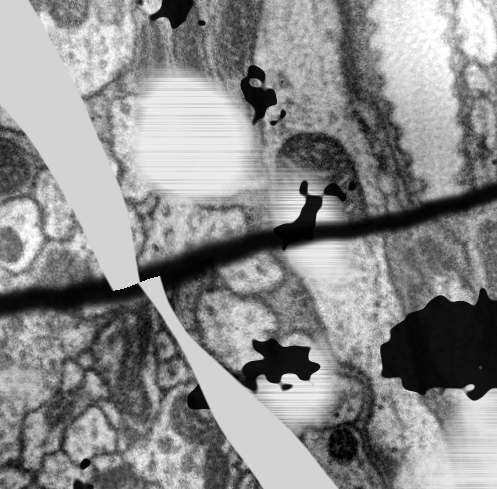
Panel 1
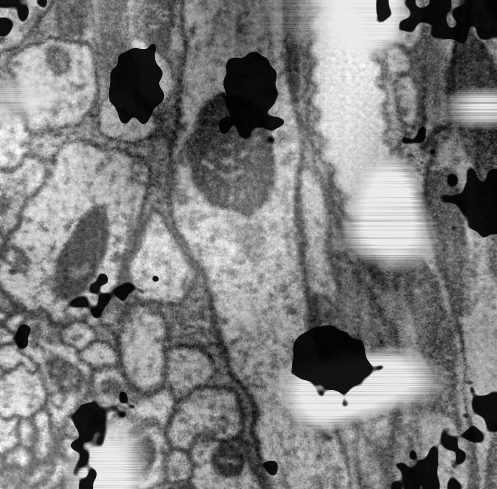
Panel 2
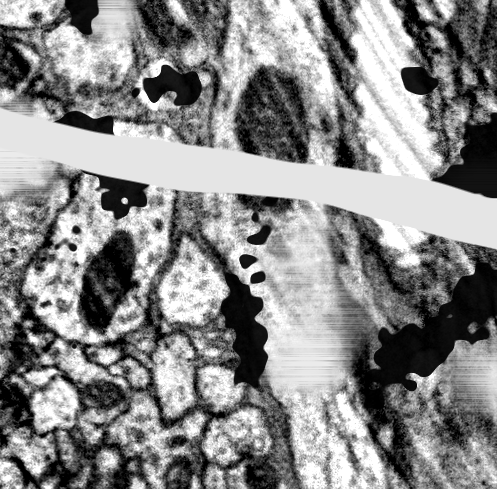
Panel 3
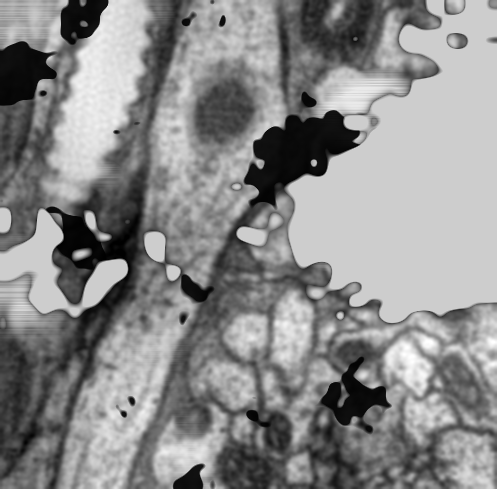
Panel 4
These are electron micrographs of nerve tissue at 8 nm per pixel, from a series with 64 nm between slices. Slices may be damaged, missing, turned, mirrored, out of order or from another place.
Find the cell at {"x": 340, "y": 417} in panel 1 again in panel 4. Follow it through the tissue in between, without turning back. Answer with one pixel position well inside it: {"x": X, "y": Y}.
{"x": 236, "y": 387}

